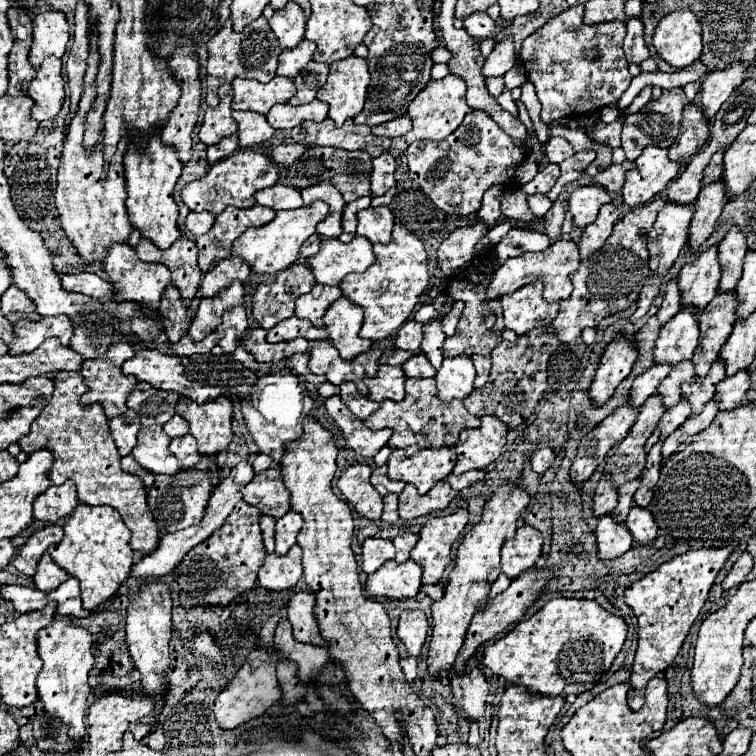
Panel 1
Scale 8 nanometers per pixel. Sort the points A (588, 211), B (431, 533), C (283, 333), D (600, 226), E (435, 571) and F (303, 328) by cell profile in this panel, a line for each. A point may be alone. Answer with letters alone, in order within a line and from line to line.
A
B E
C F
D

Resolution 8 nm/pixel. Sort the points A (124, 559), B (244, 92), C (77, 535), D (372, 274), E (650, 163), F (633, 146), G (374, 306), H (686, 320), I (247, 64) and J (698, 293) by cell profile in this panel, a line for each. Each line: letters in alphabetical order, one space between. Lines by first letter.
A C
B
D G
E
F
H
I
J

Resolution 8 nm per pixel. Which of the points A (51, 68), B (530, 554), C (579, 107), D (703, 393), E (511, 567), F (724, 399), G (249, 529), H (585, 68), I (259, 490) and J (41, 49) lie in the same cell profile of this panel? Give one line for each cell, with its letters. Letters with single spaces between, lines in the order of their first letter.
A
B E
C H
D
F
G
I
J

